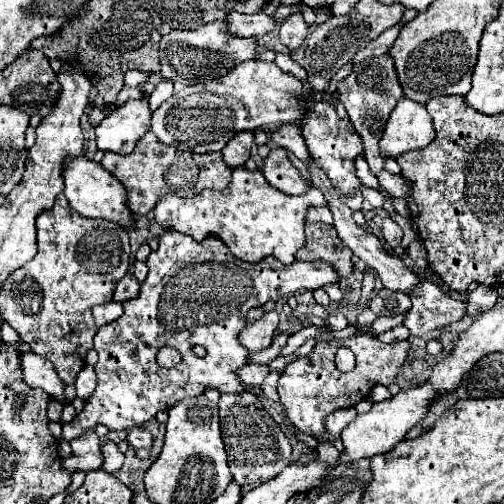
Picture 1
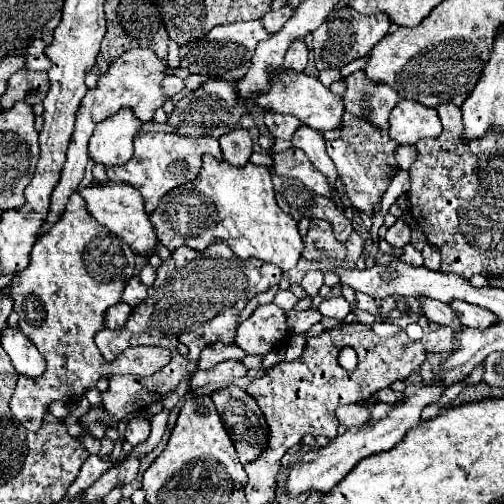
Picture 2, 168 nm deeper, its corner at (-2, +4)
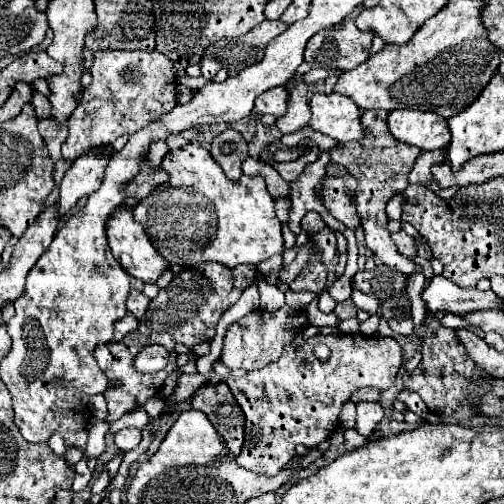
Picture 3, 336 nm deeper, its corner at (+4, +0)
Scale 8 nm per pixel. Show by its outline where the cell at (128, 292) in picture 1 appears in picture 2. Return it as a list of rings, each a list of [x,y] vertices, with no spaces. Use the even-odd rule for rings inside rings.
[[[132,277],[126,283],[126,289],[122,293],[122,301],[128,303],[130,307],[136,307],[138,303],[142,303],[146,297],[146,285],[142,285],[142,281],[138,277]]]

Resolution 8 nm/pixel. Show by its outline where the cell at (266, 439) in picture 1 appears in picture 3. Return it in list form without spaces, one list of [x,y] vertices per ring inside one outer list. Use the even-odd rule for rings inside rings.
[[[224,381],[202,385],[192,395],[192,407],[208,415],[214,429],[224,437],[228,449],[238,455],[244,441],[244,415]]]

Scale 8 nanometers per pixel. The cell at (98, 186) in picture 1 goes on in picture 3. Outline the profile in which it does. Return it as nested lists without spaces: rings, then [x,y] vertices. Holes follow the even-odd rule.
[[[124,205],[110,219],[110,223],[106,227],[106,235],[108,235],[108,245],[112,249],[112,255],[116,257],[116,261],[122,265],[122,269],[128,275],[132,275],[132,277],[136,277],[136,279],[140,279],[144,283],[156,283],[156,279],[166,269],[170,269],[170,263],[152,247],[148,235],[142,231],[142,225],[134,223],[132,211],[126,211]]]

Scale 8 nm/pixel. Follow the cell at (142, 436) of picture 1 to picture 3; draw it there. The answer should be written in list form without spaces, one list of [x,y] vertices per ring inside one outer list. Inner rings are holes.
[[[120,429],[114,437],[116,437],[116,445],[122,451],[130,451],[130,449],[138,447],[138,443],[142,439],[142,433],[140,433],[140,429]]]

